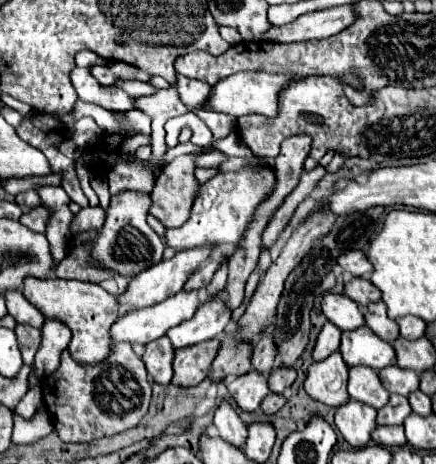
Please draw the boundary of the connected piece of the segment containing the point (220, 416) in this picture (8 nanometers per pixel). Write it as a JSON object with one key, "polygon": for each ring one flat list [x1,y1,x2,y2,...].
{"polygon":[[221,401,219,407,215,409,213,423,223,439,231,441,235,447,243,447,243,441,247,439,247,429,235,405,231,405,229,401]]}

